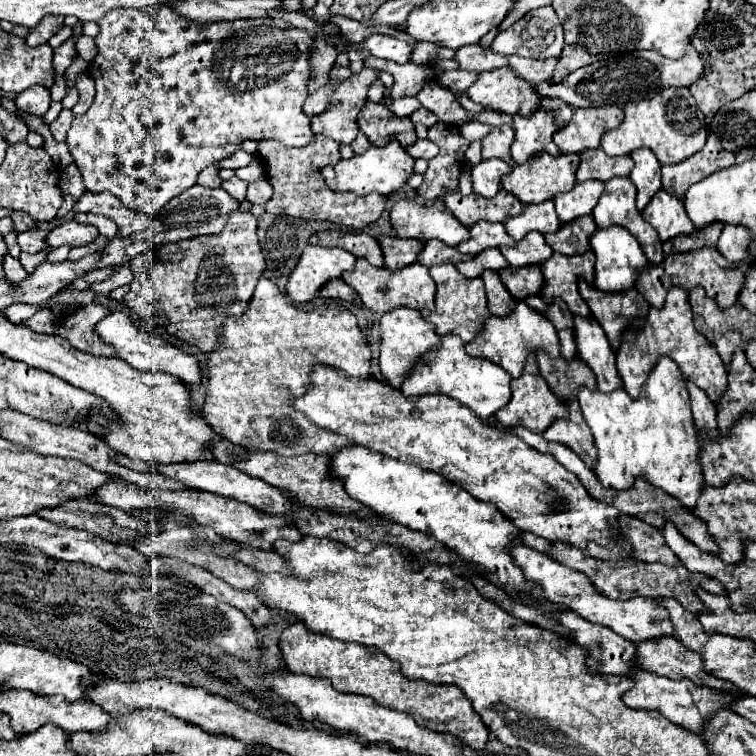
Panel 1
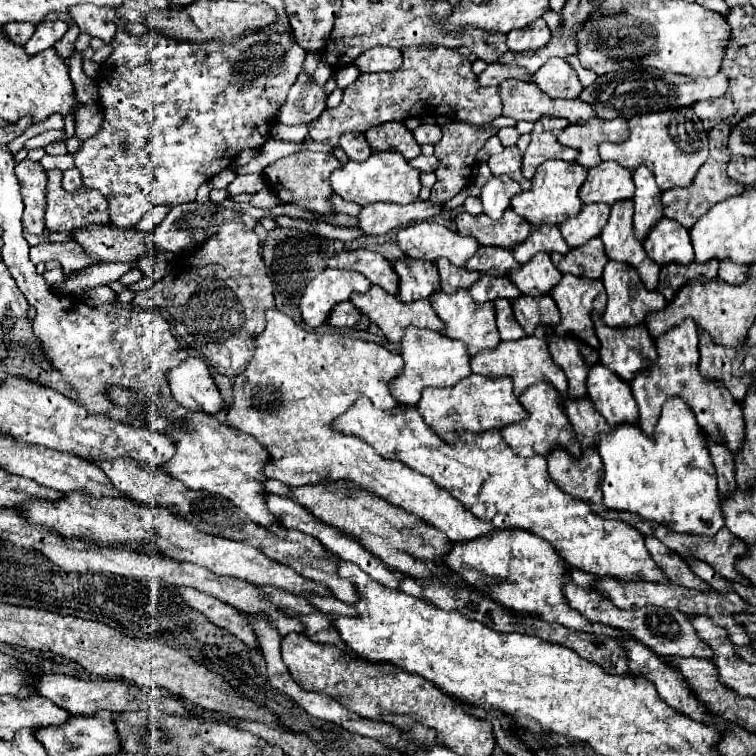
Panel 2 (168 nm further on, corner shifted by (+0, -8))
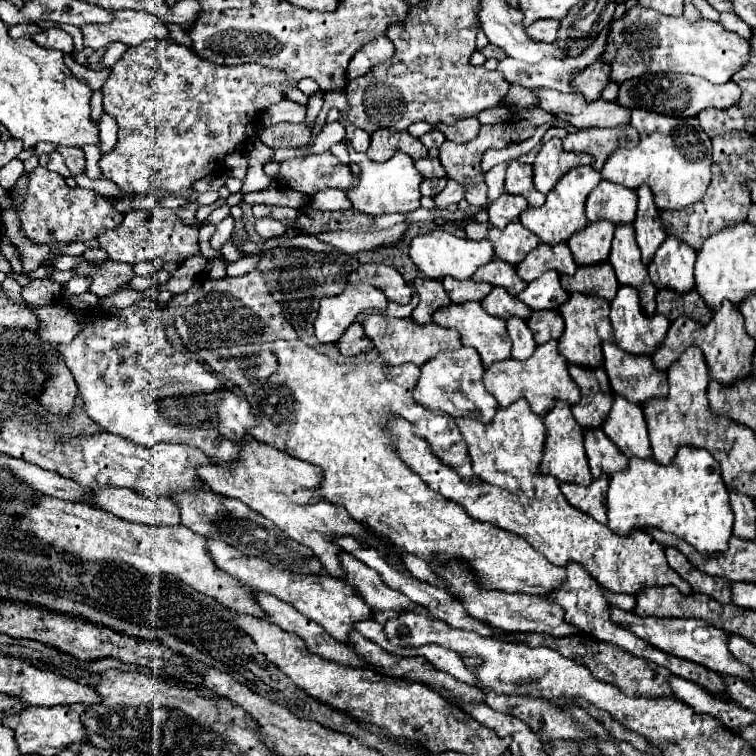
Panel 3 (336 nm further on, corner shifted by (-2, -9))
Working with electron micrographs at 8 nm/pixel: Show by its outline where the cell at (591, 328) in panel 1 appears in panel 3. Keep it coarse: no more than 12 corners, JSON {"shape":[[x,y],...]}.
{"shape":[[614,394],[602,430],[628,458],[652,456],[642,406]]}

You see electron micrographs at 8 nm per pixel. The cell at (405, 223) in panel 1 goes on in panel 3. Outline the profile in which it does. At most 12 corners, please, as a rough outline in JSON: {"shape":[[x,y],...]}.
{"shape":[[418,234],[410,258],[426,278],[470,278],[492,260],[488,240]]}

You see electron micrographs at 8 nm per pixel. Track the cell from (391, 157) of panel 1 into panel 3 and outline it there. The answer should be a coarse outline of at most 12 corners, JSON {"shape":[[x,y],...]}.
{"shape":[[396,152],[388,162],[358,162],[346,192],[366,214],[420,206],[422,174]]}

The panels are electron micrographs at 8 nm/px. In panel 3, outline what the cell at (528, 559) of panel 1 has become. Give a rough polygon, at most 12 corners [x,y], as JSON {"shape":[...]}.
{"shape":[[616,606],[614,624],[654,648],[748,680],[724,630],[696,618],[636,616]]}

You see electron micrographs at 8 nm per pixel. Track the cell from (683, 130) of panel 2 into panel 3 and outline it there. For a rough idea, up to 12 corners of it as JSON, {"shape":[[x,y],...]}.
{"shape":[[654,114],[602,178],[648,184],[660,210],[698,202],[712,144],[698,118]]}

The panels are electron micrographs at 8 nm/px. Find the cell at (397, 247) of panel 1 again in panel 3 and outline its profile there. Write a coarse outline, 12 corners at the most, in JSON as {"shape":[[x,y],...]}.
{"shape":[[418,276],[412,282],[420,304],[412,318],[420,324],[450,298],[440,280]]}

